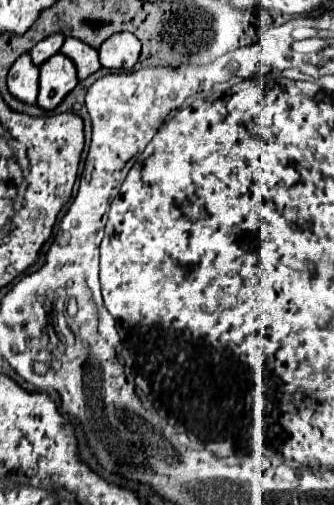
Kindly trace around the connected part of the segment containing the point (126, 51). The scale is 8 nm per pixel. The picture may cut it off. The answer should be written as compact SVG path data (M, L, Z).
M114 33L100 49L100 63L108 69L132 69L140 55L140 41L132 33Z

